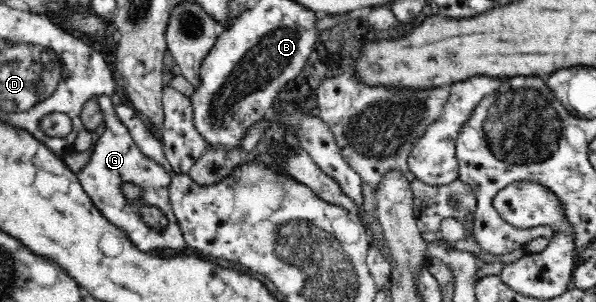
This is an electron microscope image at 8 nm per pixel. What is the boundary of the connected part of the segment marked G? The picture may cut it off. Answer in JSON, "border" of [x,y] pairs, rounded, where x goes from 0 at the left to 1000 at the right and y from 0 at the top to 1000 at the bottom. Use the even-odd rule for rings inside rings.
{"border":[[[171,315],[158,328],[173,377],[178,434],[154,487],[148,543],[128,576],[134,613],[171,715],[193,752],[205,758],[235,831],[304,838],[314,811],[284,662],[285,573],[235,503],[215,427],[198,397],[185,321]],[[208,609],[235,619],[228,672],[216,672],[206,636]],[[242,682],[262,685],[279,715],[282,742],[272,758],[272,778],[267,768],[255,768],[252,748],[237,722],[237,692]]]}

